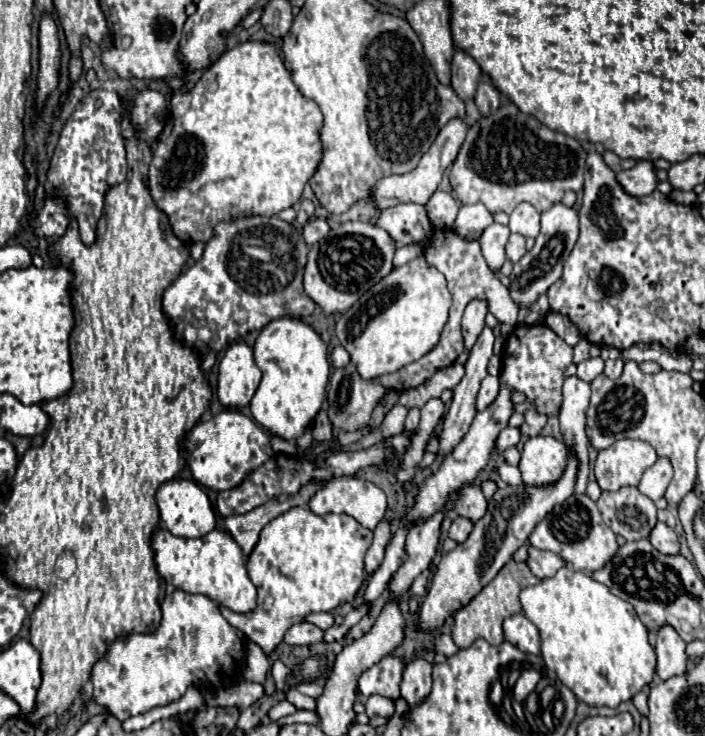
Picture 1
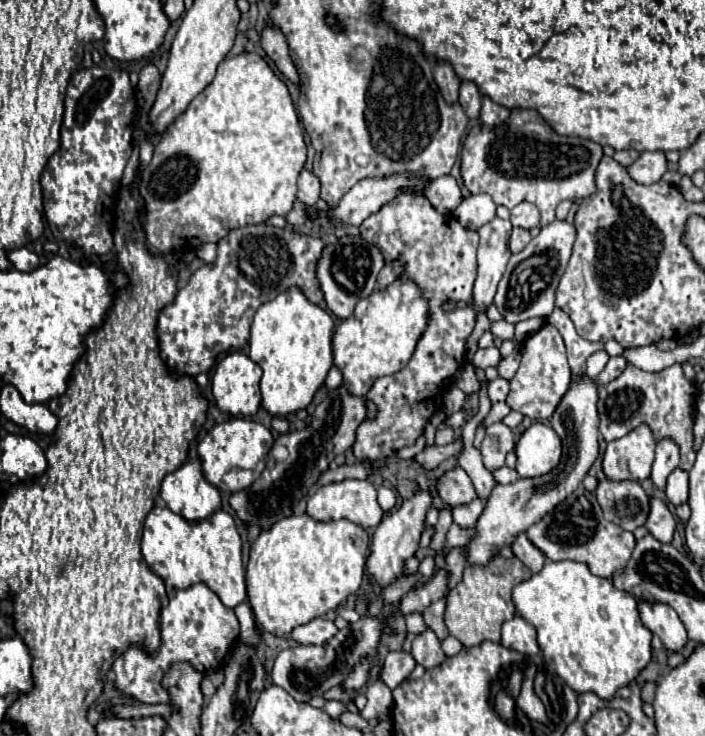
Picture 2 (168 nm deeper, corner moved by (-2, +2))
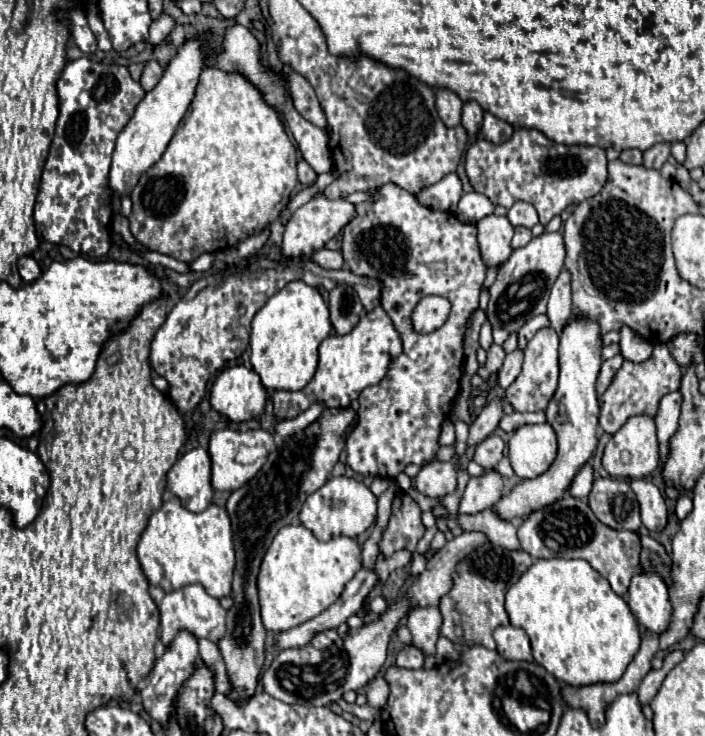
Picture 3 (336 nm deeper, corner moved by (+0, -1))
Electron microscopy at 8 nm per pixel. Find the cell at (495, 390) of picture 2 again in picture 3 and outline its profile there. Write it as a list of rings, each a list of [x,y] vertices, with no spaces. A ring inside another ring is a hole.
[[[514,350],[512,354],[506,356],[502,368],[498,370],[498,386],[502,390],[506,390],[516,380],[516,376],[520,374],[520,368],[522,368],[522,352]]]

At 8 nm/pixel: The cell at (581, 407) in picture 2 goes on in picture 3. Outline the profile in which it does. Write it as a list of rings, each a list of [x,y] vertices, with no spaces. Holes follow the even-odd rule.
[[[572,318],[572,322],[562,330],[560,334],[560,382],[558,382],[556,394],[552,396],[546,408],[546,420],[558,436],[558,456],[544,474],[532,480],[518,482],[508,494],[504,494],[494,504],[492,510],[502,520],[512,522],[516,518],[526,518],[528,514],[552,504],[552,500],[560,500],[560,496],[568,492],[576,472],[580,472],[580,468],[592,458],[596,444],[598,444],[596,430],[598,430],[600,406],[598,406],[598,394],[596,394],[596,378],[598,378],[600,364],[602,364],[600,350],[602,350],[602,338],[594,322]]]

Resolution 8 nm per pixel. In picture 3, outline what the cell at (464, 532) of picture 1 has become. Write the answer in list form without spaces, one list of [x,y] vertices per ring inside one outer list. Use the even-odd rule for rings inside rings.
[[[486,470],[480,478],[470,478],[464,496],[460,500],[460,514],[476,514],[486,508],[492,508],[502,496],[504,484],[502,476],[496,470]]]

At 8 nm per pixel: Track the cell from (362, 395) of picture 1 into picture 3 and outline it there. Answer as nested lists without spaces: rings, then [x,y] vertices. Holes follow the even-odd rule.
[[[324,408],[320,418],[312,424],[312,432],[300,432],[286,438],[274,454],[266,460],[262,470],[242,488],[234,490],[226,502],[226,512],[232,520],[234,548],[236,548],[236,570],[232,584],[234,606],[228,610],[228,632],[218,642],[218,648],[226,662],[228,680],[232,692],[228,694],[238,706],[252,698],[258,686],[260,670],[264,666],[264,638],[266,628],[260,620],[258,592],[256,592],[256,574],[262,562],[262,556],[268,544],[274,540],[276,532],[282,526],[292,524],[300,514],[304,500],[316,492],[330,476],[338,456],[344,448],[344,438],[348,428],[354,424],[356,412],[352,408]],[[280,526],[280,528],[278,528]]]

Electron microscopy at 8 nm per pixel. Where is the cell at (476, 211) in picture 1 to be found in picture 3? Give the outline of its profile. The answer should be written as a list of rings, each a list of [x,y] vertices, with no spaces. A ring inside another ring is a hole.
[[[470,192],[470,194],[464,194],[460,198],[458,210],[456,210],[456,218],[460,222],[466,222],[466,224],[476,224],[484,216],[490,216],[492,212],[494,212],[494,204],[484,194]]]

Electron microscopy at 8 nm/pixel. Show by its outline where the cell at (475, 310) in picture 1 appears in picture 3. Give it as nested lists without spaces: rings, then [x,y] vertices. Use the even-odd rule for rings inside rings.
[[[486,216],[478,224],[478,244],[480,244],[480,256],[488,268],[498,268],[508,260],[512,254],[510,240],[514,236],[514,228],[506,218],[500,216]]]

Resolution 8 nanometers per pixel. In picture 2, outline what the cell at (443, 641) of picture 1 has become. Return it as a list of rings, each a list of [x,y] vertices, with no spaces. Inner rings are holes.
[[[420,613],[408,615],[408,617],[406,617],[406,627],[408,627],[408,633],[414,633],[414,635],[418,635],[418,633],[422,633],[422,629],[426,629],[424,619],[422,619]]]

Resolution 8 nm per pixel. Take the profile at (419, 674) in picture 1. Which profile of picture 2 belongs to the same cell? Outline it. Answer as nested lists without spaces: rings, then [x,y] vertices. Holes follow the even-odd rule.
[[[430,627],[426,631],[422,631],[420,635],[416,635],[416,639],[412,641],[412,655],[414,655],[416,663],[424,665],[426,669],[436,667],[446,659],[444,651],[440,647],[440,641]]]

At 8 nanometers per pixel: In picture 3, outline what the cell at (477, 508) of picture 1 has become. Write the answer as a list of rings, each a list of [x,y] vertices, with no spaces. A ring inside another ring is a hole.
[[[430,462],[422,466],[414,486],[428,498],[444,498],[456,490],[456,466],[452,462]]]

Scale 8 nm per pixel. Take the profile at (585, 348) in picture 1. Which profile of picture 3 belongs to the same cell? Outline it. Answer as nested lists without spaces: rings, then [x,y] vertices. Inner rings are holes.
[[[566,270],[560,272],[548,302],[548,320],[550,328],[558,334],[570,324],[572,320],[572,302],[570,302],[570,274]]]

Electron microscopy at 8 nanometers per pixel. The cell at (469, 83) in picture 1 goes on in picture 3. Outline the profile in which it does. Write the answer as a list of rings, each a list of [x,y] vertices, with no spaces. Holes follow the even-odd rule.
[[[474,100],[464,102],[464,108],[462,108],[462,126],[466,128],[466,132],[470,136],[478,136],[480,134],[482,114],[484,114],[484,110]]]

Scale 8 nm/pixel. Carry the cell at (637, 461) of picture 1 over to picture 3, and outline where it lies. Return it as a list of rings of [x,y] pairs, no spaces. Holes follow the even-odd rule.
[[[632,416],[628,422],[610,438],[602,456],[604,470],[614,478],[648,478],[658,468],[658,440],[656,426],[650,416]]]

